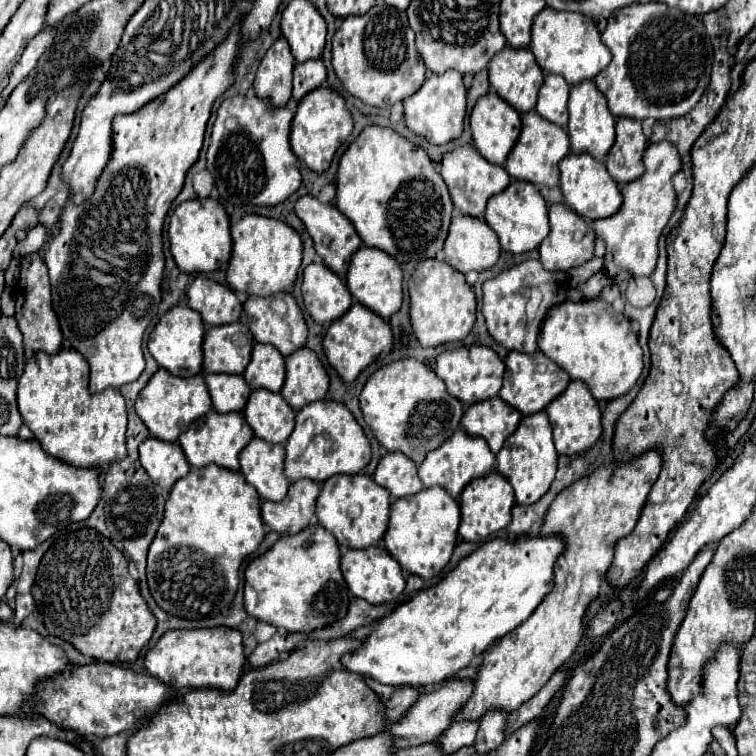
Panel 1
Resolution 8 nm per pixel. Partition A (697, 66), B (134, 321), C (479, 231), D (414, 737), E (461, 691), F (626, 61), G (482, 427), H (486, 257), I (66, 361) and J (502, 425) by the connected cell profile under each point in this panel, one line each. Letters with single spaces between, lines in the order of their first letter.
A F
B
C H
D E
G J
I

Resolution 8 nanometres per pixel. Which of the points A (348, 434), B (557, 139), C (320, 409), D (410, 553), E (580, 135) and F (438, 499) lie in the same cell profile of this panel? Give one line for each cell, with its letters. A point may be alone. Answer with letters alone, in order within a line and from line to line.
A C
B
D F
E

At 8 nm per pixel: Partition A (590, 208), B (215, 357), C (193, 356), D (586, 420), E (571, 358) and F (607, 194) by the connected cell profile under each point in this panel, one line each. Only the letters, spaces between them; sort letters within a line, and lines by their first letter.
A F
B
C
D
E

